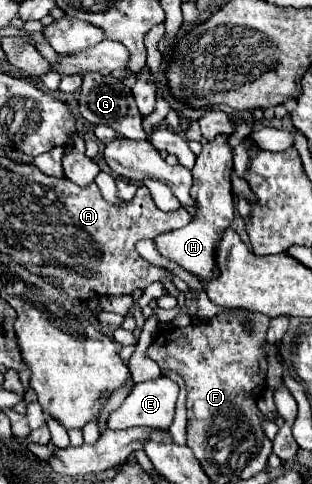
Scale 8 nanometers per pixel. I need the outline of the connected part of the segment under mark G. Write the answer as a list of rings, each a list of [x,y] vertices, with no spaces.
[[[88,73],[82,79],[84,83],[82,83],[82,93],[78,95],[78,109],[86,121],[94,125],[108,125],[126,139],[146,139],[148,141],[148,135],[142,129],[142,115],[138,113],[138,107],[132,97],[132,89],[126,87],[124,81],[112,75],[100,75],[100,73]]]

